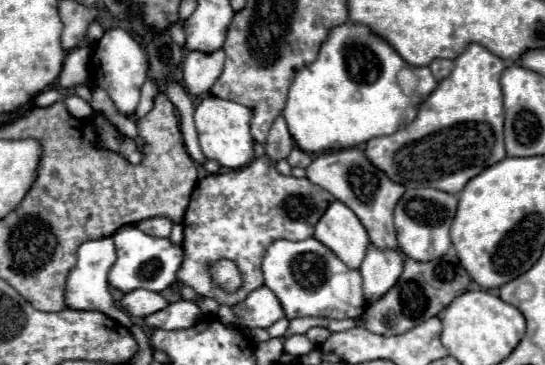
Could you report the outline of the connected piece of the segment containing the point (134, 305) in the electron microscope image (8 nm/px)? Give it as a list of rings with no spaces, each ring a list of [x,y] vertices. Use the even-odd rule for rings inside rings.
[[[134,290],[132,294],[124,294],[120,304],[128,314],[140,316],[140,318],[150,316],[150,314],[164,310],[168,306],[168,302],[164,300],[162,294],[150,292],[150,290]]]

